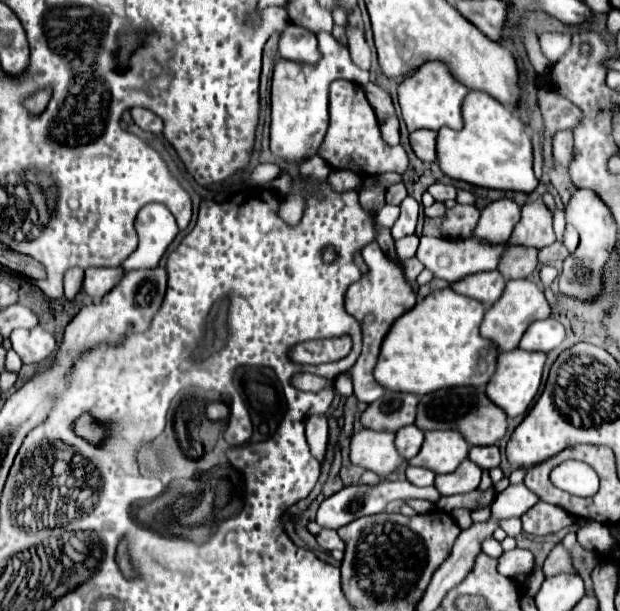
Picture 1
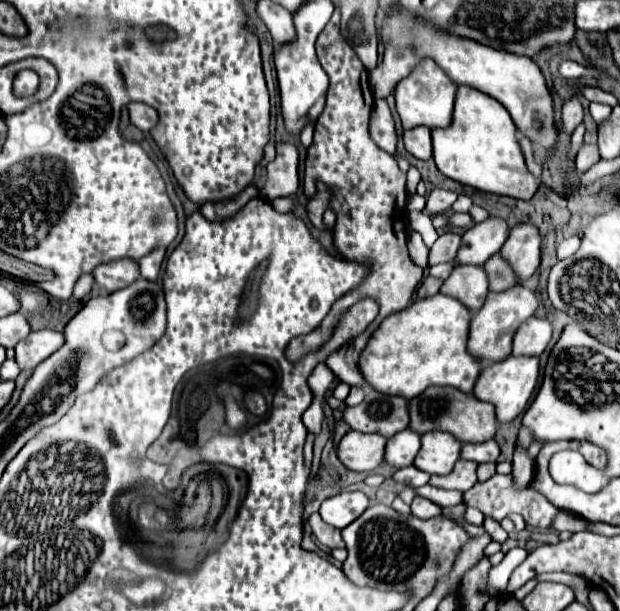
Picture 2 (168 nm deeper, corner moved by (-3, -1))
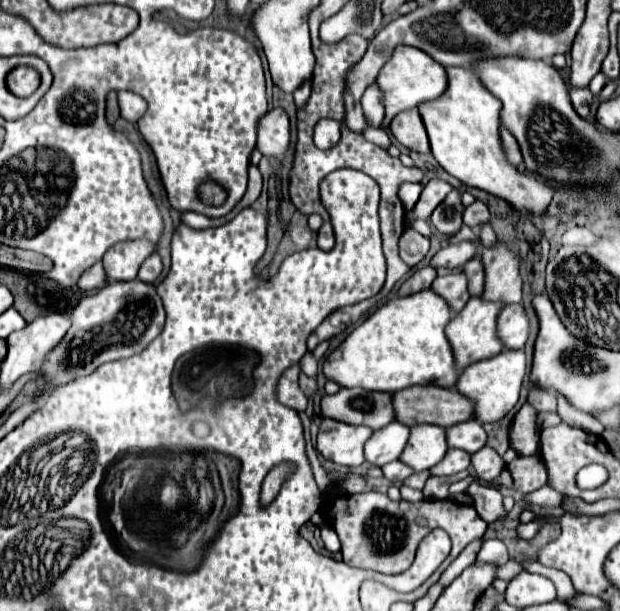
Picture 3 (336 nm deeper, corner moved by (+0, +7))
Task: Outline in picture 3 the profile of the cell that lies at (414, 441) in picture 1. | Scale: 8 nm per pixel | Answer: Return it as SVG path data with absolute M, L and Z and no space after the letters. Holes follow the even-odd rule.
M393 421L391 425L371 435L371 439L365 445L365 459L371 465L383 467L385 463L391 463L401 457L407 441L409 441L409 427L399 421Z

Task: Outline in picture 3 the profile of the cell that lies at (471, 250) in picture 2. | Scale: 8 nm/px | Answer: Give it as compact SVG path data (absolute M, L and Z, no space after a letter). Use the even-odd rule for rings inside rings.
M461 241L457 245L449 245L447 249L441 249L433 259L431 259L431 267L463 267L469 259L473 259L479 253L479 245L473 241Z

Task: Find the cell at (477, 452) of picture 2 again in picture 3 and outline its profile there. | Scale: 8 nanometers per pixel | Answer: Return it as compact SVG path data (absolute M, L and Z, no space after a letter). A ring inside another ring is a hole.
M467 421L447 429L447 443L455 449L475 453L487 445L487 433L479 421Z

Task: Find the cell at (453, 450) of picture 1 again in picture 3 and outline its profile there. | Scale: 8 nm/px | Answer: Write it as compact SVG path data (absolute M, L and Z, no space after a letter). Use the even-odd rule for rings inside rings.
M415 425L411 427L411 437L401 461L415 471L425 471L437 465L447 453L447 435L443 427L437 425Z

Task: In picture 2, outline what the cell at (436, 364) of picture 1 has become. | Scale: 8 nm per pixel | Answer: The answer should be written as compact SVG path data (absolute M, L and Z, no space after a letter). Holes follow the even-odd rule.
M436 293L428 299L416 299L410 307L390 315L380 323L380 327L372 333L366 349L362 349L358 365L364 381L376 389L378 393L398 395L412 399L422 393L430 385L450 385L464 393L472 393L472 387L480 373L480 363L466 351L468 341L468 325L470 325L470 311L456 299Z

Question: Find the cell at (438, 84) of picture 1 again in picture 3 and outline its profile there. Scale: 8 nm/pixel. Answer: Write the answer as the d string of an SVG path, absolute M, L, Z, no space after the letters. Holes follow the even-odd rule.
M403 45L403 47L395 49L391 61L387 61L387 65L383 65L383 69L375 81L381 87L381 91L385 93L385 119L391 121L401 111L415 109L421 103L439 99L447 89L447 71L443 65L439 65L435 59L431 59L425 51Z

